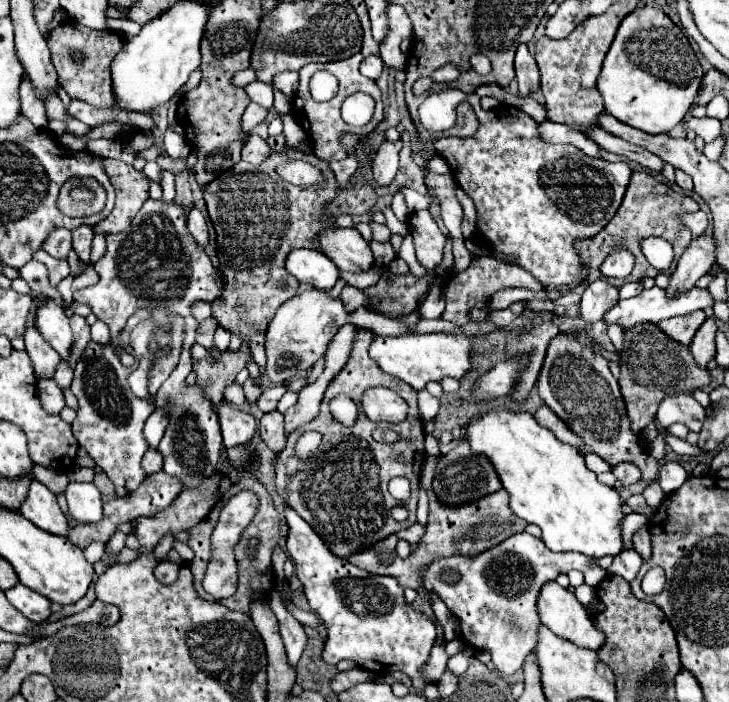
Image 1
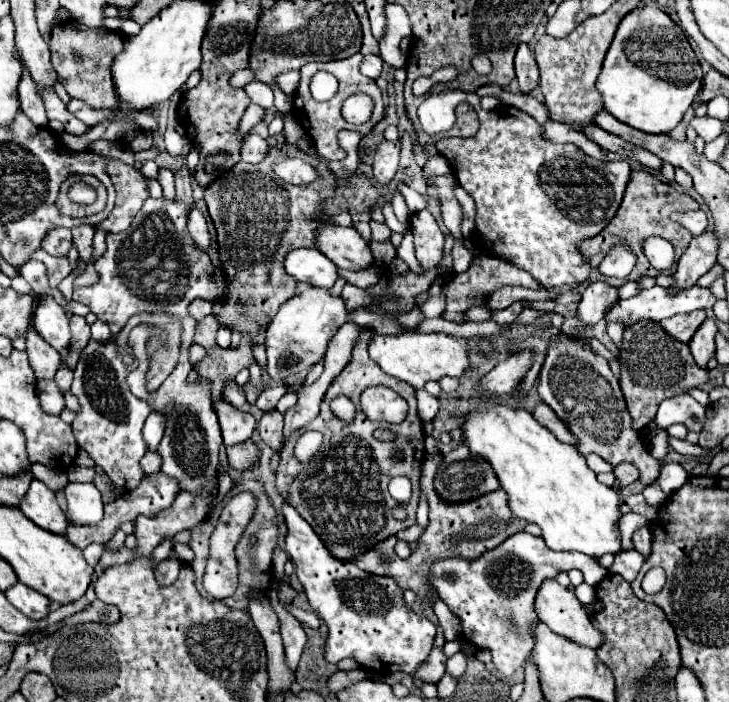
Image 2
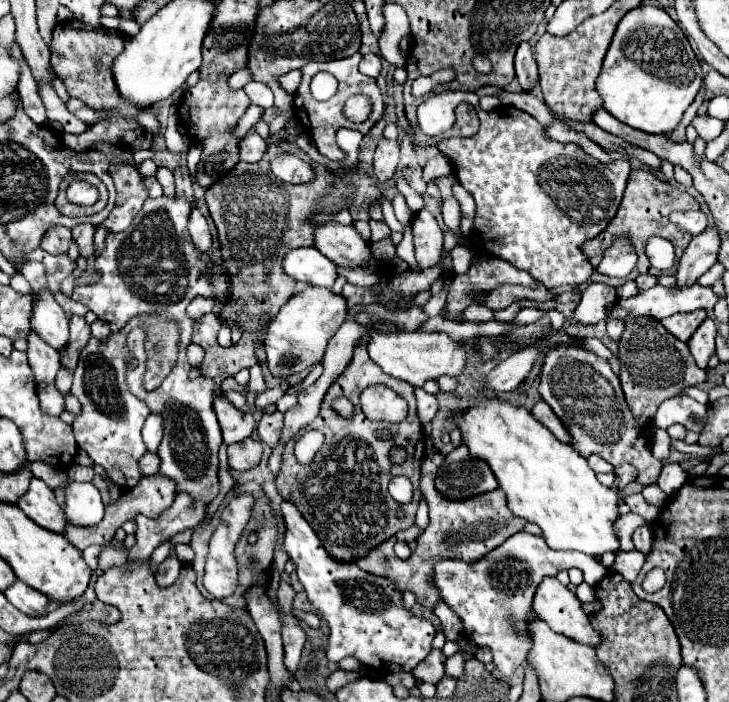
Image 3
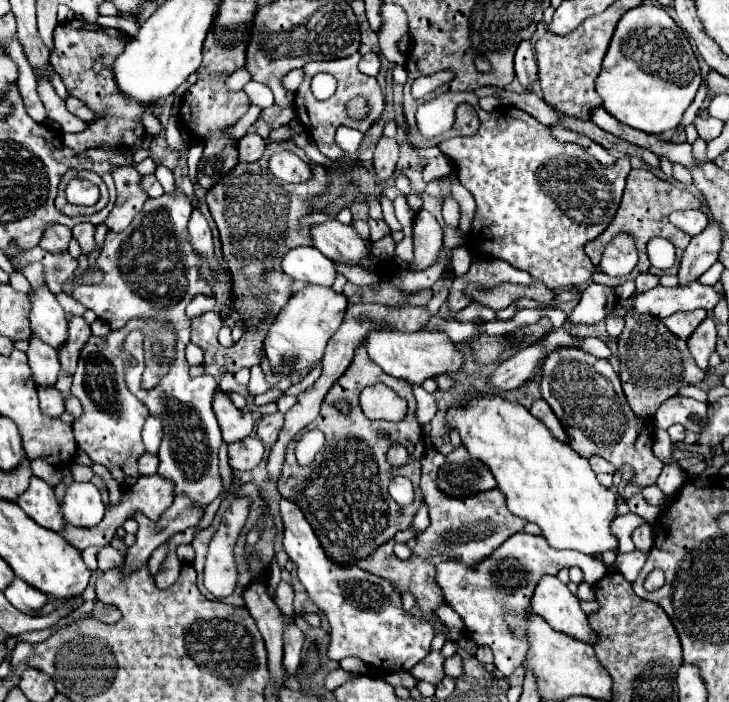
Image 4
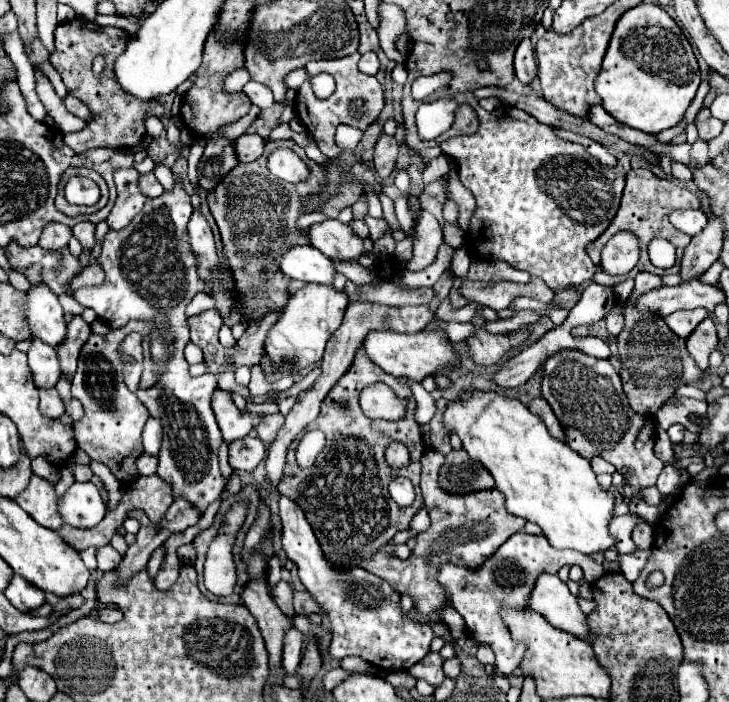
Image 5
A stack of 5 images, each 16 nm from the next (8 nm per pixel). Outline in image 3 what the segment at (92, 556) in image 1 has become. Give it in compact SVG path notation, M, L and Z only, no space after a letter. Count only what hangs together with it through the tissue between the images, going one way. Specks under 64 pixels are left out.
M92 544L92 546L88 546L88 548L84 550L84 560L86 560L86 564L88 564L90 568L94 568L94 570L96 570L96 566L98 566L98 556L100 556L100 552L102 552L102 546L96 546L96 544Z

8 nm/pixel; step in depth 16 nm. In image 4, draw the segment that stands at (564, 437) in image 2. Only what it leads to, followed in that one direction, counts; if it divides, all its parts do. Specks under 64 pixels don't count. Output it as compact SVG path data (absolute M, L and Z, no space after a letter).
M542 398L534 402L534 406L532 406L530 412L552 432L552 436L556 436L556 438L562 440L562 442L568 442L568 436L566 436L564 426L560 424L560 420L558 420L556 414L552 412L552 408L548 408L548 404L546 404Z

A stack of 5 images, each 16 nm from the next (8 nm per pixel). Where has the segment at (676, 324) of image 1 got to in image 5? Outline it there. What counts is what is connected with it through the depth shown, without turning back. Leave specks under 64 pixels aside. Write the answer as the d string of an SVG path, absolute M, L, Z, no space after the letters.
M696 308L696 310L688 310L688 312L674 312L672 316L666 316L664 322L668 324L668 328L680 336L680 338L688 338L694 328L708 316L708 310L704 308Z

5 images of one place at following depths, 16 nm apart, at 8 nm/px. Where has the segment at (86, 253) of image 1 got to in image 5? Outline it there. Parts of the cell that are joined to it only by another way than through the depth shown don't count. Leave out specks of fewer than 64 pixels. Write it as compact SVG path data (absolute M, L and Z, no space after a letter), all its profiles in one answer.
M80 222L72 228L72 234L78 238L82 250L92 250L96 246L96 240L94 240L94 230L96 226L92 222Z

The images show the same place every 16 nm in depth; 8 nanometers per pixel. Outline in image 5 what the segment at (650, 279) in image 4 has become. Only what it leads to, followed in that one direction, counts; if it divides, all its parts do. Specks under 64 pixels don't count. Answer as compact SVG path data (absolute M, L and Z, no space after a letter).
M640 272L640 274L636 276L636 288L634 288L634 294L640 296L640 294L652 290L652 288L658 288L658 286L662 286L660 276L650 274L650 272Z

